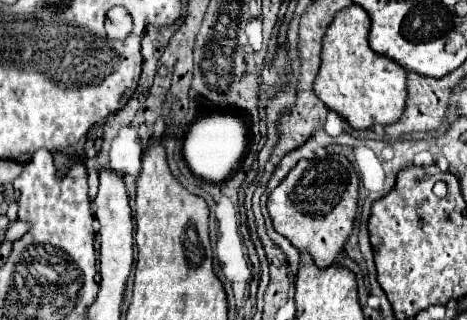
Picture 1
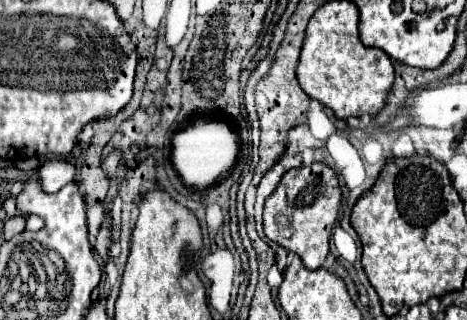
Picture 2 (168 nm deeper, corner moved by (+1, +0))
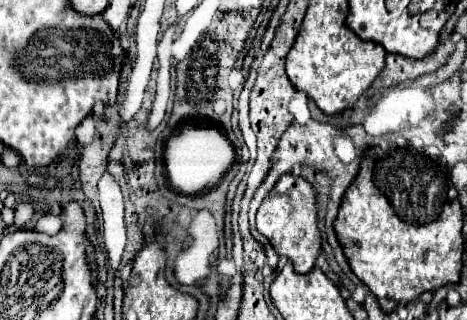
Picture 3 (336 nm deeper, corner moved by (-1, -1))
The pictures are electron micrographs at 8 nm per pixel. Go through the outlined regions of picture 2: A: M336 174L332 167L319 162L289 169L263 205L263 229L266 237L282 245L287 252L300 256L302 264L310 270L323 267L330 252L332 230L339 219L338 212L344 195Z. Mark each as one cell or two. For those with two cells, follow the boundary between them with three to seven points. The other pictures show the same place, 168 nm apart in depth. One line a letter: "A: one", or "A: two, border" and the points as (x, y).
A: one

